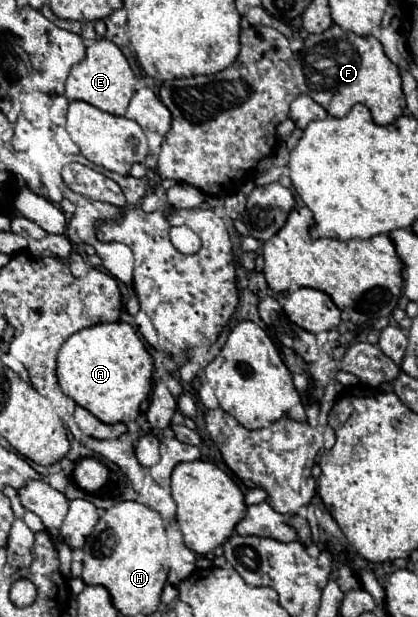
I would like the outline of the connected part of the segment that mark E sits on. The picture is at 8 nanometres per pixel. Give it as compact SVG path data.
M97 39L85 49L85 57L71 67L65 83L65 97L69 101L85 101L105 113L125 115L125 109L135 93L137 79L121 49L109 39Z

